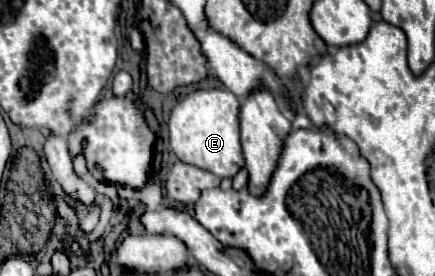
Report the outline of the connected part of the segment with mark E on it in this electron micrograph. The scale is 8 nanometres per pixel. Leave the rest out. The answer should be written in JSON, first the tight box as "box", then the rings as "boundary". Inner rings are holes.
{"box":[168,90,244,178],"boundary":[[[196,90],[188,94],[182,102],[172,108],[168,128],[170,128],[170,148],[174,154],[196,168],[208,170],[218,178],[234,178],[240,168],[244,168],[244,156],[240,146],[240,100],[230,90]]]}

